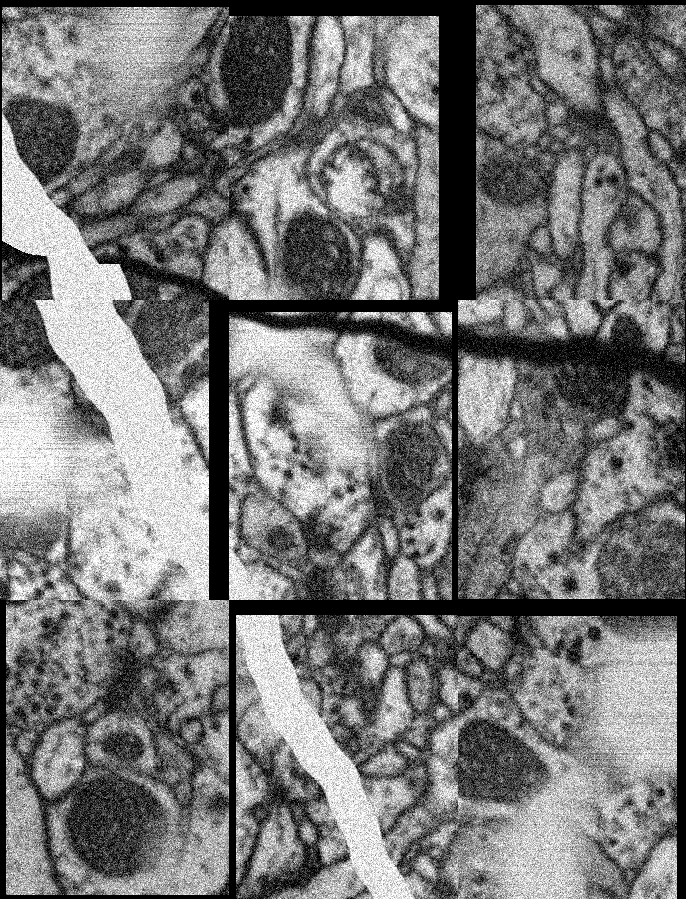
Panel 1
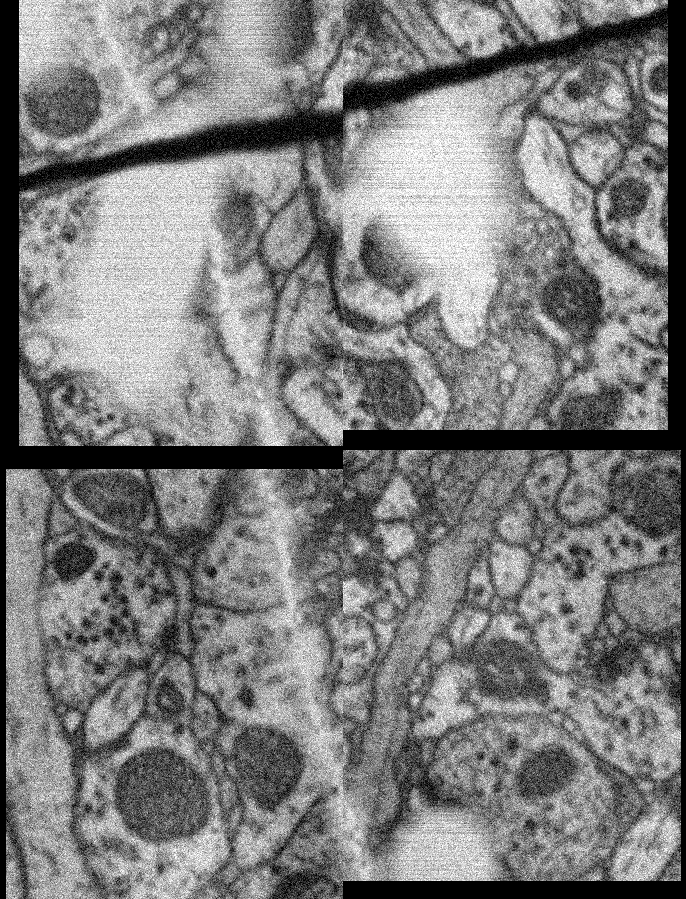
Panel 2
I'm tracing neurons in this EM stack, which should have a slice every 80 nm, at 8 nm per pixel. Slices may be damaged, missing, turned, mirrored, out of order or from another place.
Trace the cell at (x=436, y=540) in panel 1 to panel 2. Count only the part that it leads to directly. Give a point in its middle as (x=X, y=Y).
(x=308, y=329)

